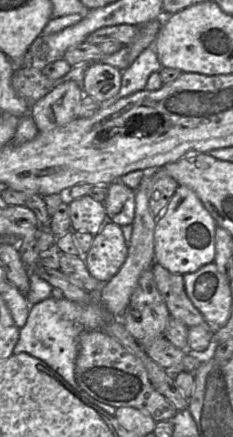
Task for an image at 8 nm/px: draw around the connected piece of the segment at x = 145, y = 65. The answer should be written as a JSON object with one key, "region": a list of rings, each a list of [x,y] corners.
{"region":[[[153,42],[141,52],[127,69],[122,71],[121,87],[117,97],[126,97],[144,90],[149,76],[153,72],[159,72],[161,69],[162,65]]]}

